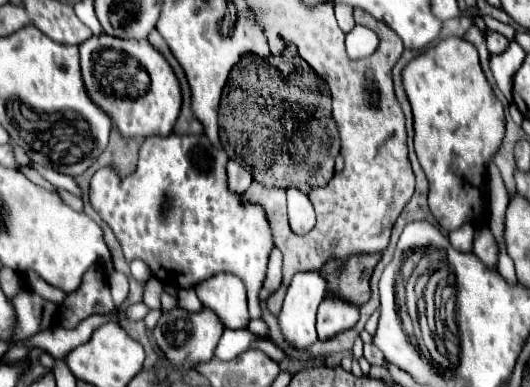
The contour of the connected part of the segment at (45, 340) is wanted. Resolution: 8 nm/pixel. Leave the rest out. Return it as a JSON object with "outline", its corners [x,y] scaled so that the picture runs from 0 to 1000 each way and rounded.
{"outline":[[[172,814],[160,829],[153,829],[142,850],[119,850],[119,845],[96,845],[89,855],[77,855],[77,866],[43,881],[36,891],[66,891],[81,907],[89,907],[92,917],[119,928],[134,902],[149,897],[153,886],[164,886],[172,876],[172,860],[191,845],[194,835],[209,829],[209,819],[191,819],[191,814]]]}

